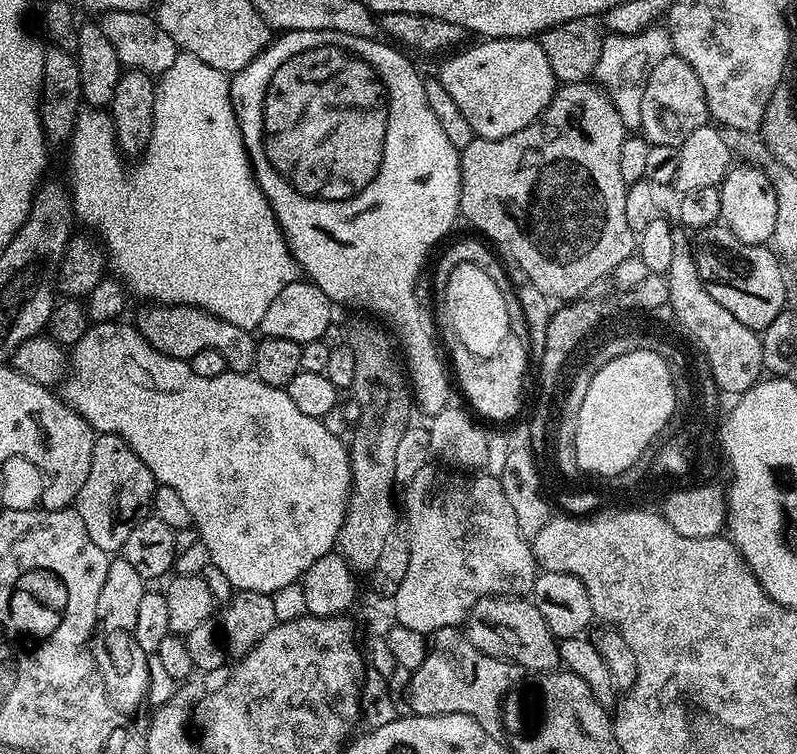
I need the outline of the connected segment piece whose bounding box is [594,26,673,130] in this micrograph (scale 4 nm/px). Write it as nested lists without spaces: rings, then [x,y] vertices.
[[[653,26],[629,36],[605,35],[602,58],[598,58],[594,80],[614,102],[618,118],[622,118],[625,129],[639,129],[642,122],[642,94],[646,94],[650,70],[654,70],[654,66],[658,66],[662,58],[670,55],[673,55],[672,39],[664,26]]]

